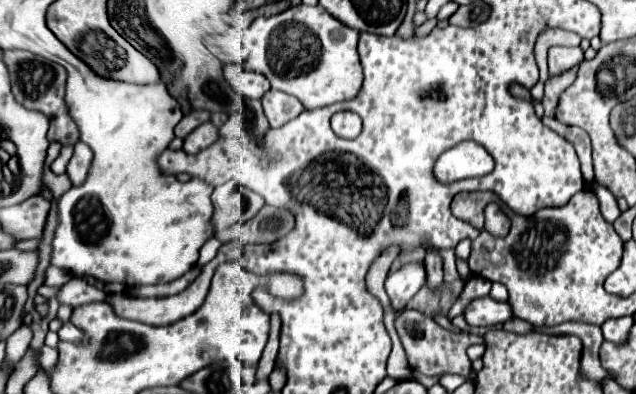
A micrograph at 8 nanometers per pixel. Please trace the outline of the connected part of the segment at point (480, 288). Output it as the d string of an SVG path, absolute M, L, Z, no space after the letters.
M472 277L472 279L464 285L464 289L462 289L462 293L460 293L460 297L458 297L458 301L450 307L448 319L452 321L452 317L460 315L462 309L464 309L472 299L476 299L476 297L486 297L486 295L490 293L490 287L492 287L490 281L486 281L486 279L482 279L482 277Z

